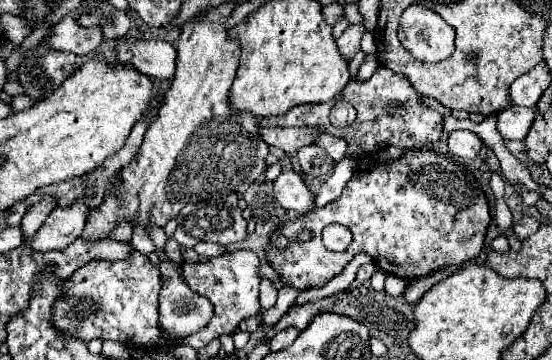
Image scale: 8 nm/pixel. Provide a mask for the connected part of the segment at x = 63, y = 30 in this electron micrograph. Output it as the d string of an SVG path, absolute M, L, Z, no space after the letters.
M65 16L57 26L51 30L51 46L57 50L69 50L77 56L91 54L99 44L103 36L99 28L83 28L75 24L71 16Z

